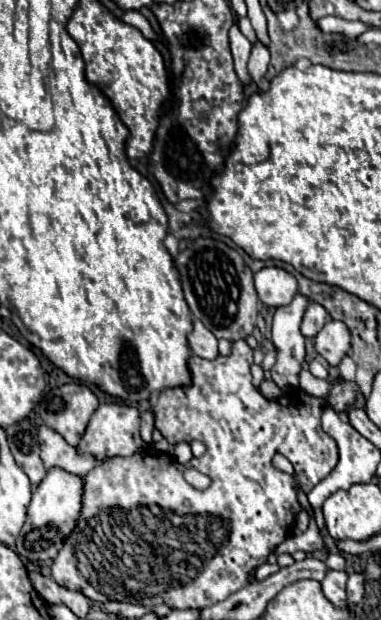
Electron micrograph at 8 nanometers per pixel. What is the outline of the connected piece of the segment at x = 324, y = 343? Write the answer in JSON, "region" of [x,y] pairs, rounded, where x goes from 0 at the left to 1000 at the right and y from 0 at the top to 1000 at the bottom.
{"region":[[[858,518],[853,527],[832,537],[827,544],[827,566],[848,573],[848,579],[869,589],[885,592],[890,582],[911,573],[921,560],[921,537],[900,518]]]}

